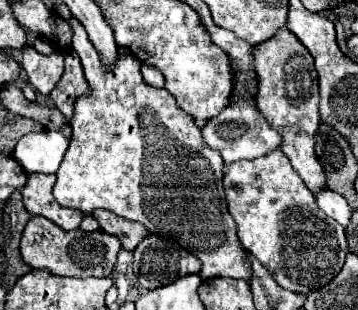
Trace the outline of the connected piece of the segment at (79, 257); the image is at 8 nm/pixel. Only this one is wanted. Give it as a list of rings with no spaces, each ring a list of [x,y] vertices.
[[[44,216],[30,218],[20,242],[20,254],[26,260],[26,264],[30,264],[32,268],[48,268],[52,274],[72,276],[72,278],[110,276],[116,264],[118,250],[120,250],[118,236],[106,234],[102,230],[82,232],[80,228],[66,232]]]

